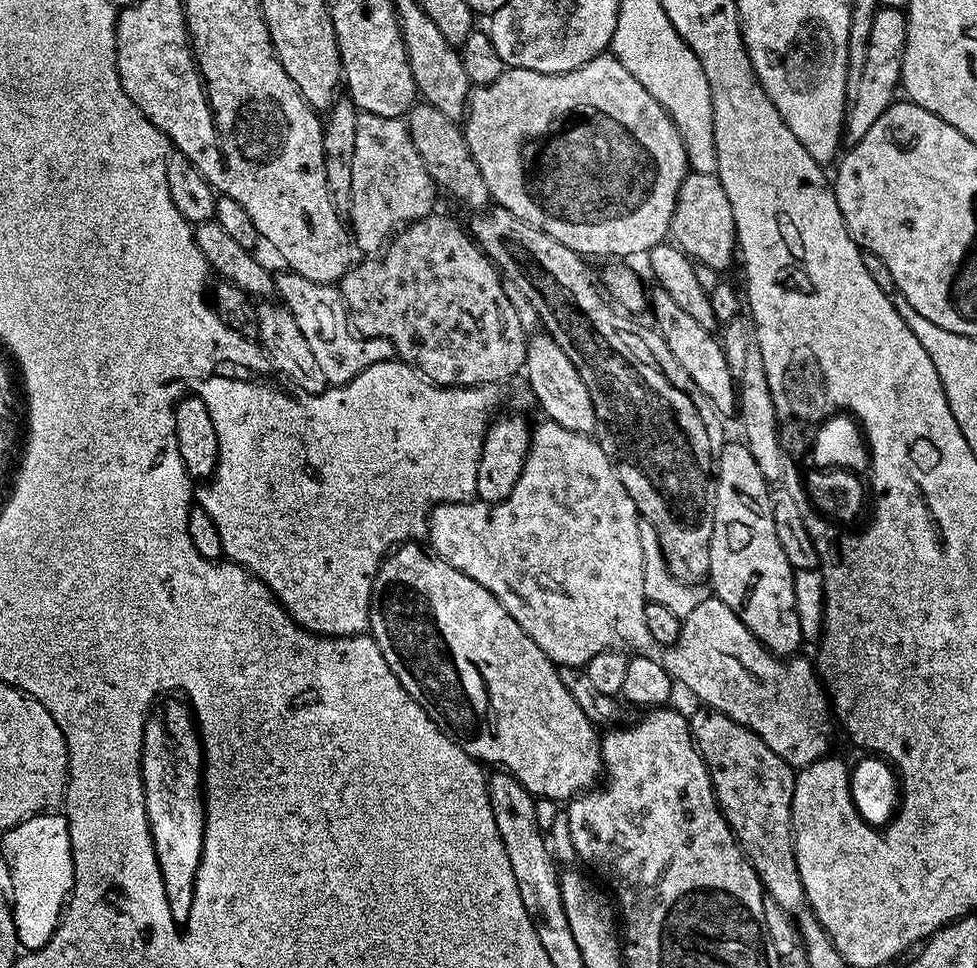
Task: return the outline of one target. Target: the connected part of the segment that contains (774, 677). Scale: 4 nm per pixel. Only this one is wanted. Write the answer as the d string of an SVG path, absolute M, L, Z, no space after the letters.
M705 598L696 607L696 612L683 617L680 636L674 645L663 649L662 663L677 685L685 684L700 699L701 705L713 708L730 717L734 722L749 728L778 758L782 758L793 769L808 767L816 760L829 755L828 739L834 728L834 713L830 707L830 697L811 659L803 660L797 654L791 658L773 656L768 649L750 634L750 630L726 606L726 602L715 598Z

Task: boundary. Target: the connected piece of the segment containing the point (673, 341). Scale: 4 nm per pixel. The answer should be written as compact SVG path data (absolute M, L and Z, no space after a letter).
M655 287L650 294L650 312L653 312L655 327L660 336L664 338L670 352L677 359L678 364L686 370L694 384L702 390L703 394L723 417L728 418L738 408L738 395L736 382L727 368L727 362L721 341L709 329L695 321L686 310L679 308L678 302L670 297L666 291Z

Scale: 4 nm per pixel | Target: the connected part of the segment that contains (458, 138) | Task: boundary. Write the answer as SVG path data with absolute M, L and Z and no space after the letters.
M427 102L413 103L406 113L406 123L414 147L417 148L426 170L432 175L432 181L436 183L437 189L444 191L445 188L446 191L453 192L462 203L470 208L476 208L472 210L487 209L492 195L482 170L466 146L461 125Z

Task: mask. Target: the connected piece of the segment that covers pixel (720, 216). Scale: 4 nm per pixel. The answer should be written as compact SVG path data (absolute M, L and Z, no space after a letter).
M689 171L688 177L684 179L678 190L670 236L676 247L681 248L693 261L705 263L706 266L712 267L719 274L724 274L727 268L731 266L732 255L735 257L738 252L734 210L730 210L730 198L726 198L726 190L715 172L702 174L701 172Z

